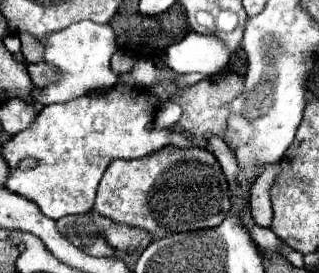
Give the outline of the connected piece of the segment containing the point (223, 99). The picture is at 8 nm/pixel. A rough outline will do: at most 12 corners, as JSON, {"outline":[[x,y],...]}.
{"outline":[[217,73],[175,93],[175,125],[193,141],[225,137],[237,73]]}

